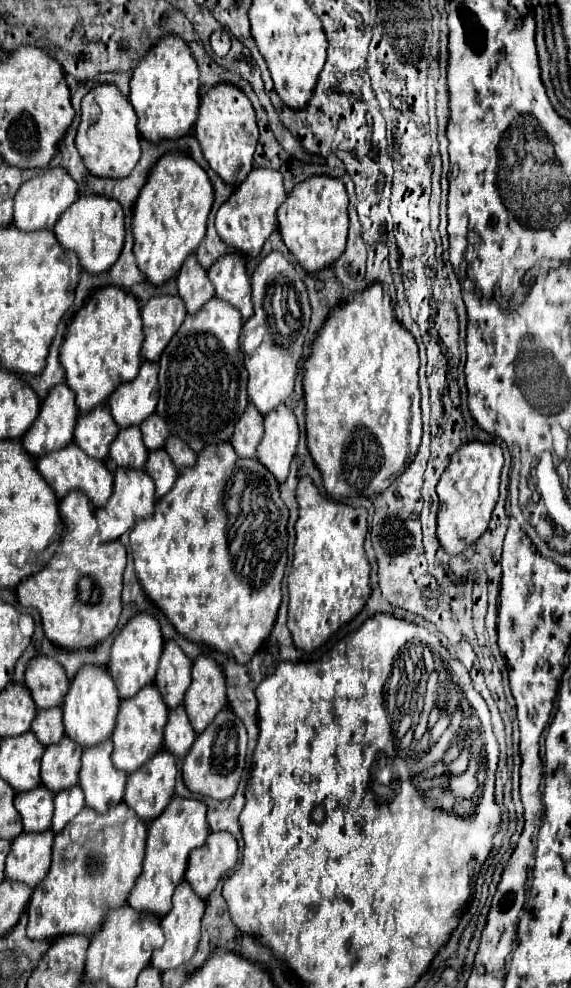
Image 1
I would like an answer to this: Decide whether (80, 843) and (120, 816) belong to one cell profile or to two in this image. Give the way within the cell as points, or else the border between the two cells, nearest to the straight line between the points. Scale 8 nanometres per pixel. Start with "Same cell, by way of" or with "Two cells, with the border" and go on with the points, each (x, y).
Same cell, by way of (96, 824)

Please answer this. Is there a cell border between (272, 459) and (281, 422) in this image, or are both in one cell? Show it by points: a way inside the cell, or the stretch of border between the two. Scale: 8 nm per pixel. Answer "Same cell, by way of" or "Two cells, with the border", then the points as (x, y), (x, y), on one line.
Same cell, by way of (268, 448)

